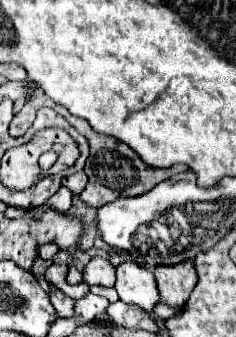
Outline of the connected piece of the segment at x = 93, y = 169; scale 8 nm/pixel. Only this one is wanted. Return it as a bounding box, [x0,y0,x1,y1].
[80,119,188,207]

